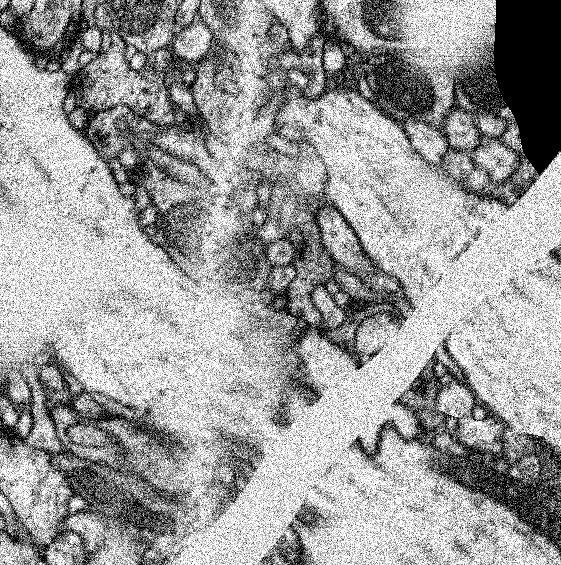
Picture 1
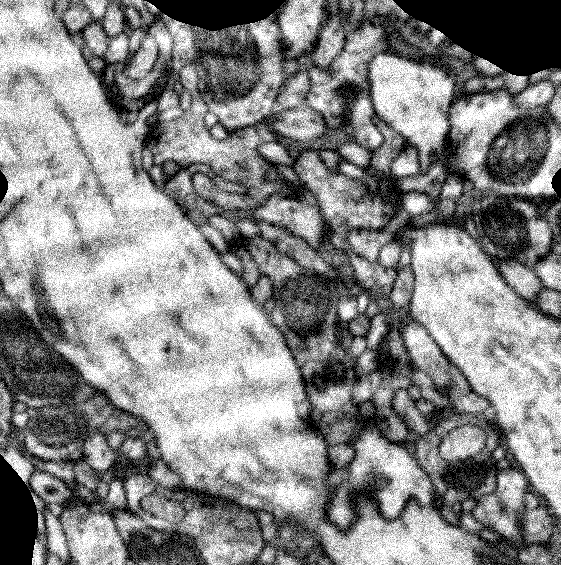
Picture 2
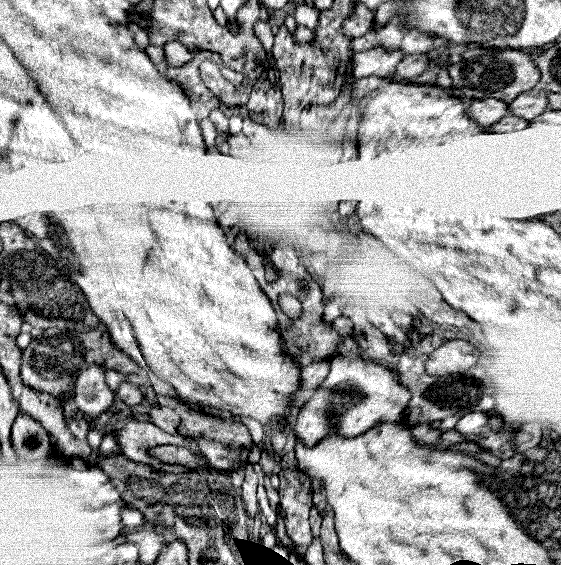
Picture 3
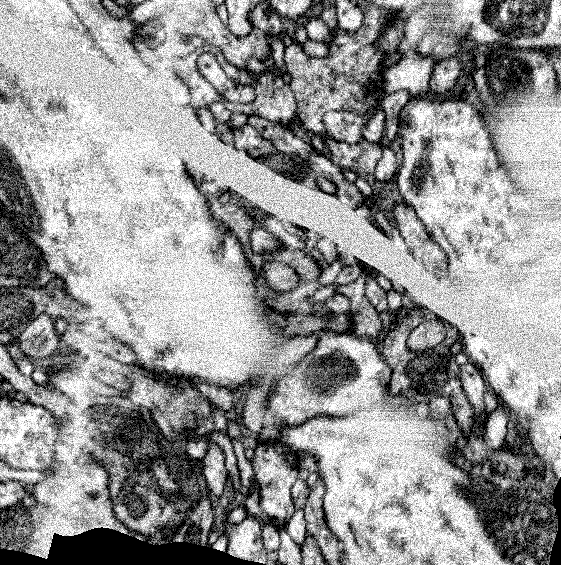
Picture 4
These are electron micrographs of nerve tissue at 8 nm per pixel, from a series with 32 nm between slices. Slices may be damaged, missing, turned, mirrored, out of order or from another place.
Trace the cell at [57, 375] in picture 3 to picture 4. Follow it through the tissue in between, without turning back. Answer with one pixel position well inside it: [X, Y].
[4, 314]

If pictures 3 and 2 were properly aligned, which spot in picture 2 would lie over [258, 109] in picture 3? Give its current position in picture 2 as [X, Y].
[281, 219]

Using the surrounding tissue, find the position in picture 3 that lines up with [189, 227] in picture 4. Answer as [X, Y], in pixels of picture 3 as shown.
[211, 265]

